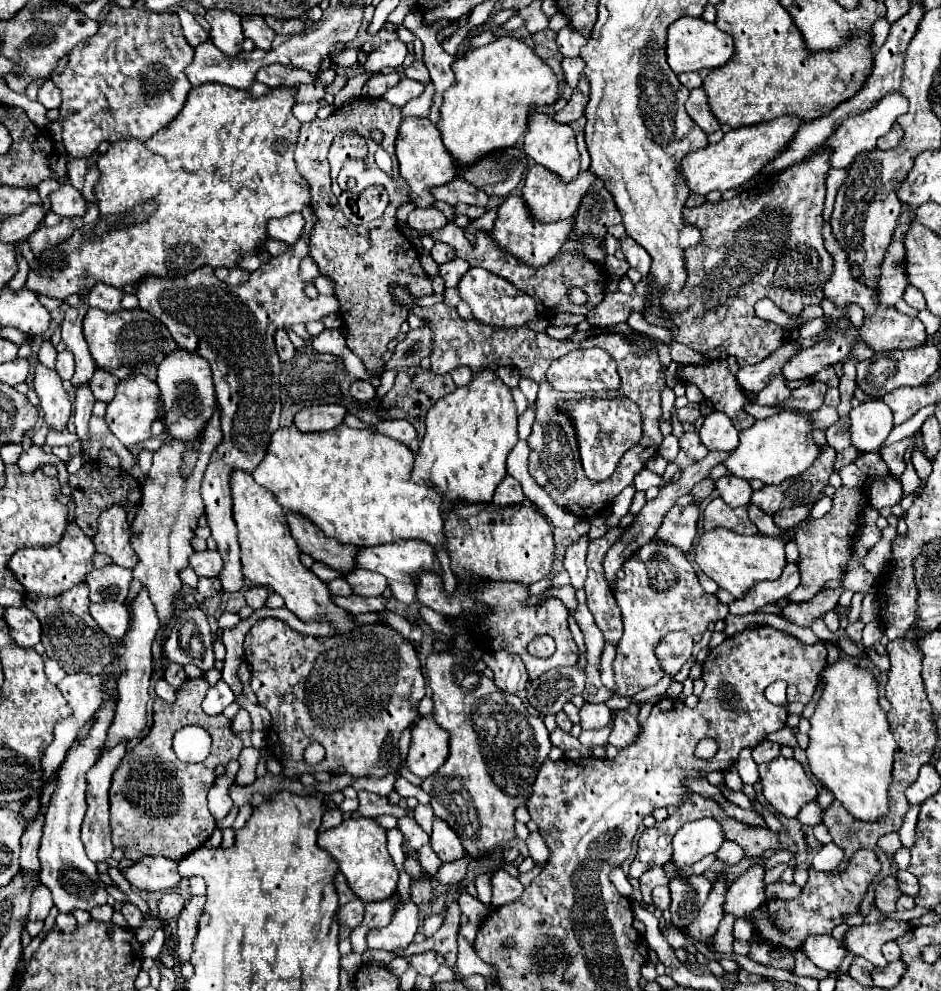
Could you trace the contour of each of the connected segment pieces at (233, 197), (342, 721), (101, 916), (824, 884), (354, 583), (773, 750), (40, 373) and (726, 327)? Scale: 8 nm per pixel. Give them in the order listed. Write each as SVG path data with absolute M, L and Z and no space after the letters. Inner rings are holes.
M201 84L201 86L193 88L189 92L189 98L187 98L181 114L177 114L177 118L173 118L173 122L169 122L169 126L165 126L165 130L161 134L155 134L147 142L141 142L145 150L139 150L139 142L115 142L109 146L107 154L101 154L97 158L97 168L99 168L101 176L99 176L99 182L95 184L93 192L95 192L101 216L97 218L97 222L85 224L79 230L73 230L71 238L61 240L59 244L47 246L43 250L43 254L39 258L35 258L39 270L29 270L25 286L37 294L65 300L71 294L81 294L81 292L93 288L97 282L111 284L115 288L123 288L123 286L137 286L147 276L179 278L179 276L185 276L201 266L237 268L239 258L247 258L247 256L257 254L257 250L267 242L267 222L271 218L279 218L289 212L301 212L311 202L309 184L297 174L295 160L293 160L293 150L295 150L299 126L301 126L301 122L297 118L291 118L293 104L295 104L295 92L291 88L273 88L261 98L253 98L249 94L249 90L233 90L233 88L221 86L221 84Z
M261 618L247 632L243 648L245 648L245 662L253 670L253 692L257 694L257 702L259 702L259 706L263 706L263 708L267 708L271 712L271 726L267 730L267 750L271 754L279 756L279 762L283 766L281 774L285 778L295 778L297 780L305 772L313 774L313 772L323 772L323 770L329 772L329 774L335 774L335 776L349 774L353 778L361 778L361 776L379 776L379 778L383 778L387 774L397 774L399 772L403 758L401 758L397 742L401 738L401 732L409 724L413 724L415 718L419 716L417 704L425 696L425 678L421 674L421 664L419 664L417 652L411 646L411 642L405 640L399 632L395 632L393 628L383 626L383 624L365 624L365 626L359 626L357 630L353 630L353 634L341 634L341 636L305 636L305 634L295 632L293 628L289 628L289 624L285 624L279 618ZM311 742L319 742L325 748L325 758L317 766L309 766L309 764L303 762L303 750Z
M105 904L103 906L97 906L90 910L90 914L93 919L105 922L106 924L111 923L113 912L113 907L108 904Z
M859 850L847 872L817 872L813 866L809 868L809 880L803 886L801 894L793 900L767 900L757 910L745 916L757 930L759 938L769 942L775 948L787 948L787 950L801 950L803 942L811 934L831 934L831 930L845 922L849 914L855 914L859 910L861 898L865 894L865 888L871 884L871 880L881 870L881 864L877 856L869 850Z
M363 568L353 570L353 572L347 576L347 582L351 584L353 592L359 594L359 596L381 596L383 590L387 588L385 576L375 574L375 572L371 572L371 570L363 570Z
M761 740L761 742L753 748L753 760L755 760L757 764L761 764L761 762L771 762L771 760L775 760L779 754L781 754L781 752L779 752L779 744L769 742L769 740Z
M43 364L35 370L35 392L41 400L41 408L45 412L45 424L49 430L65 430L71 418L71 400L61 386L61 378L57 372L47 370Z
M819 148L817 154L813 154L809 160L793 164L771 176L769 184L743 190L731 200L719 200L715 204L705 202L697 208L685 208L685 220L703 232L703 240L691 250L685 250L685 266L689 274L685 288L681 292L665 292L661 296L663 308L677 324L677 330L671 332L675 342L681 342L697 352L723 346L727 354L737 358L739 366L757 364L783 344L785 334L785 330L775 322L767 322L755 316L753 306L757 300L771 298L791 318L799 316L811 304L821 304L825 298L823 286L833 274L833 258L825 250L821 238L825 180L831 168L831 154L833 152L829 148Z

